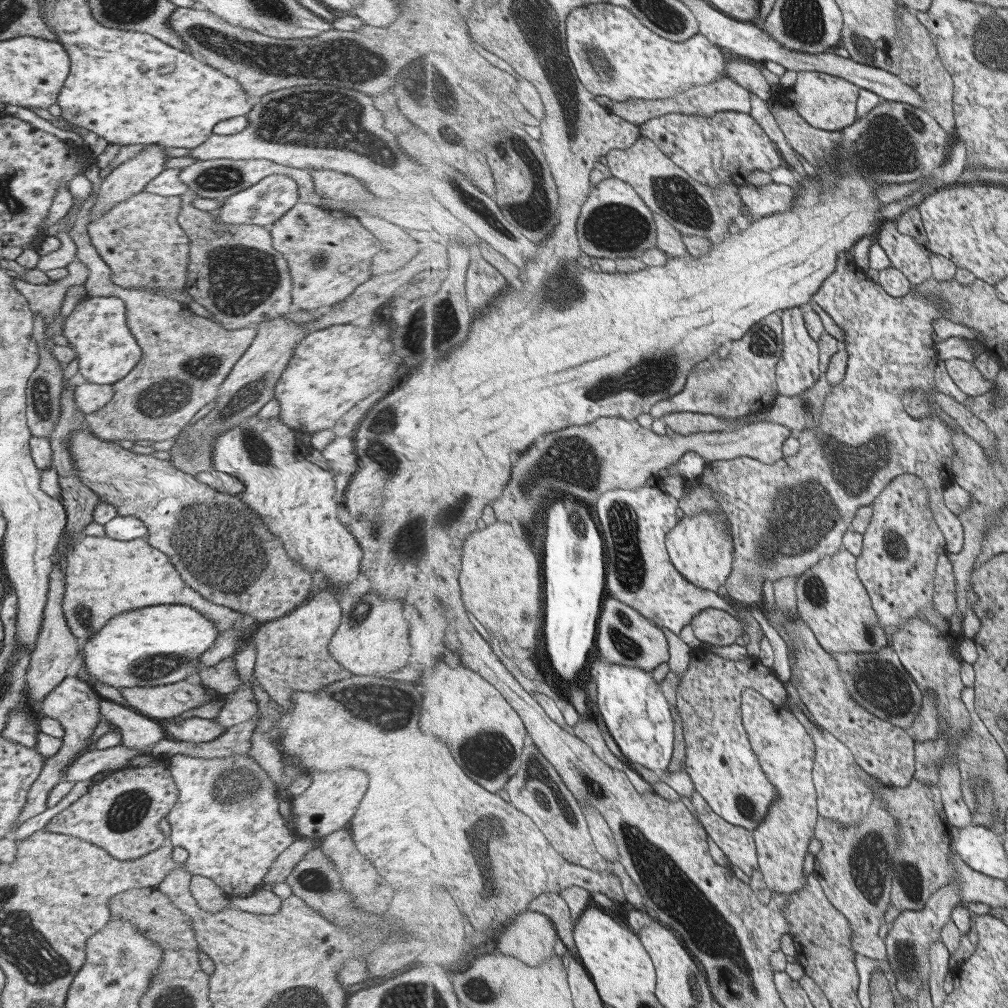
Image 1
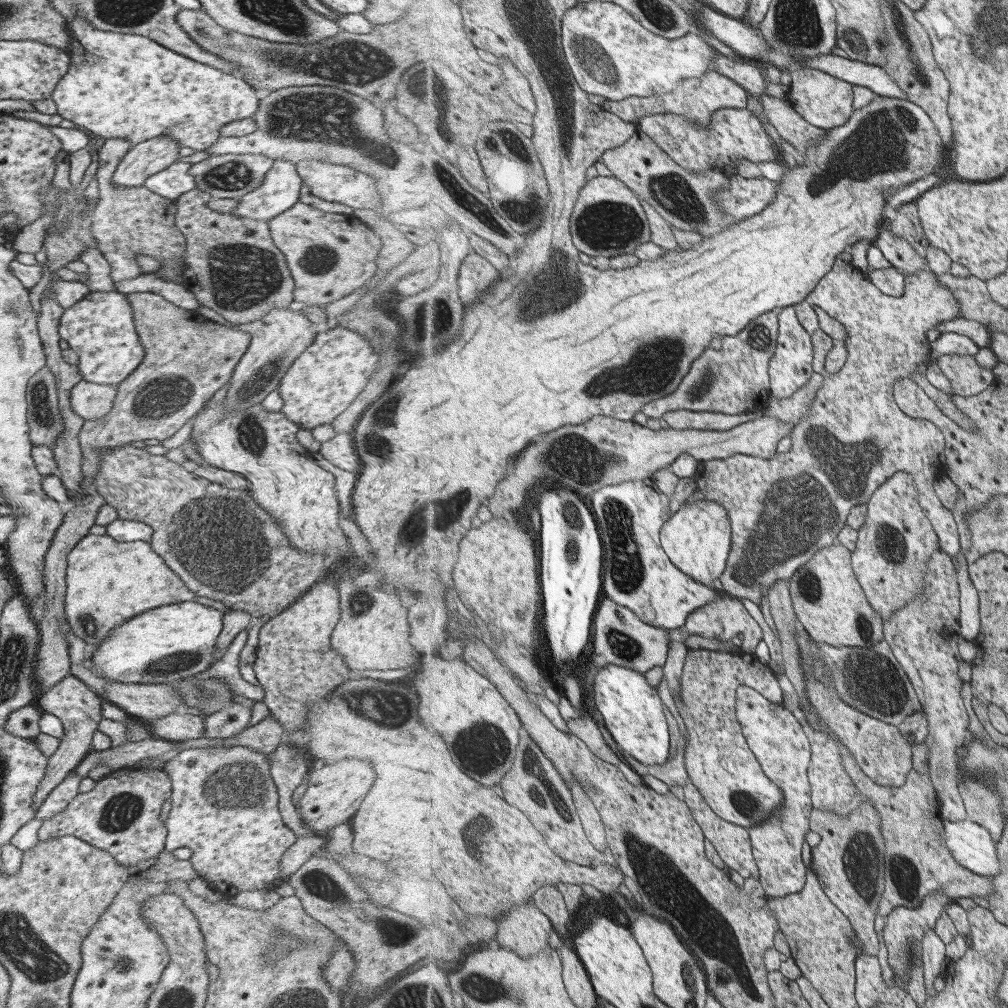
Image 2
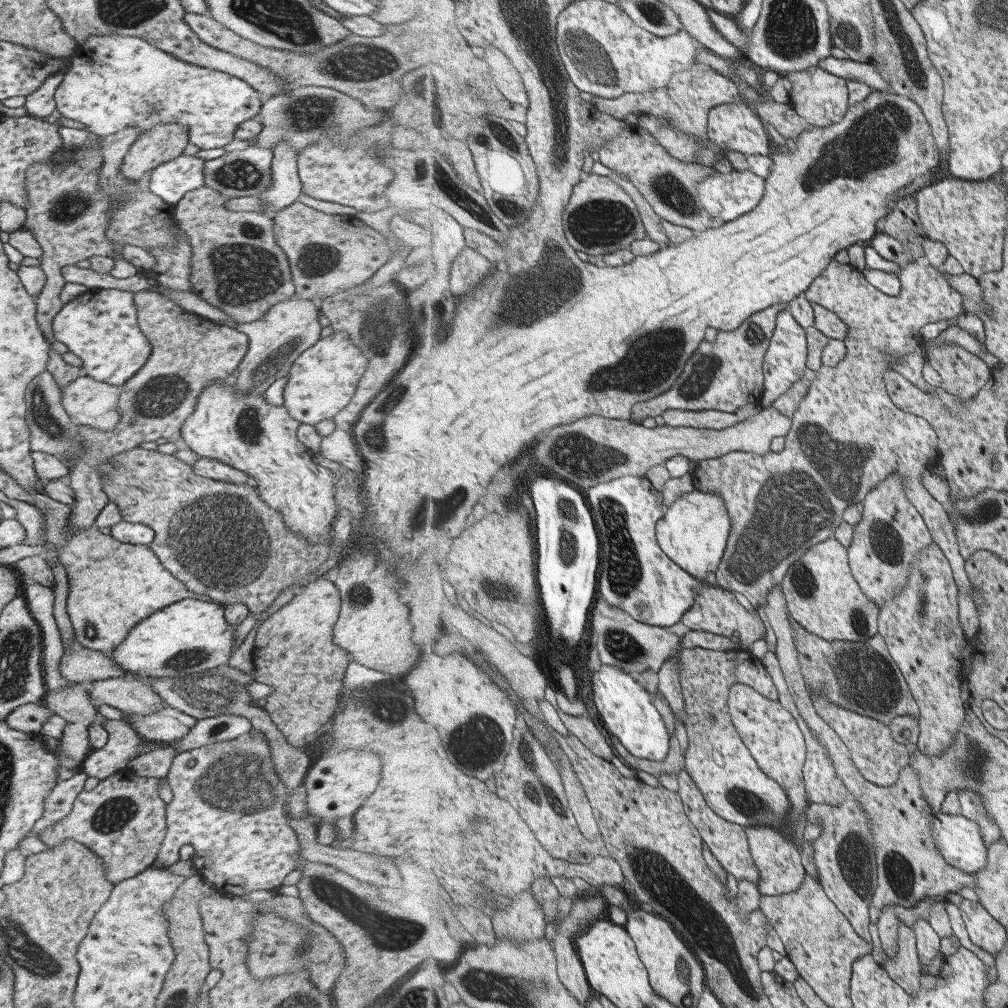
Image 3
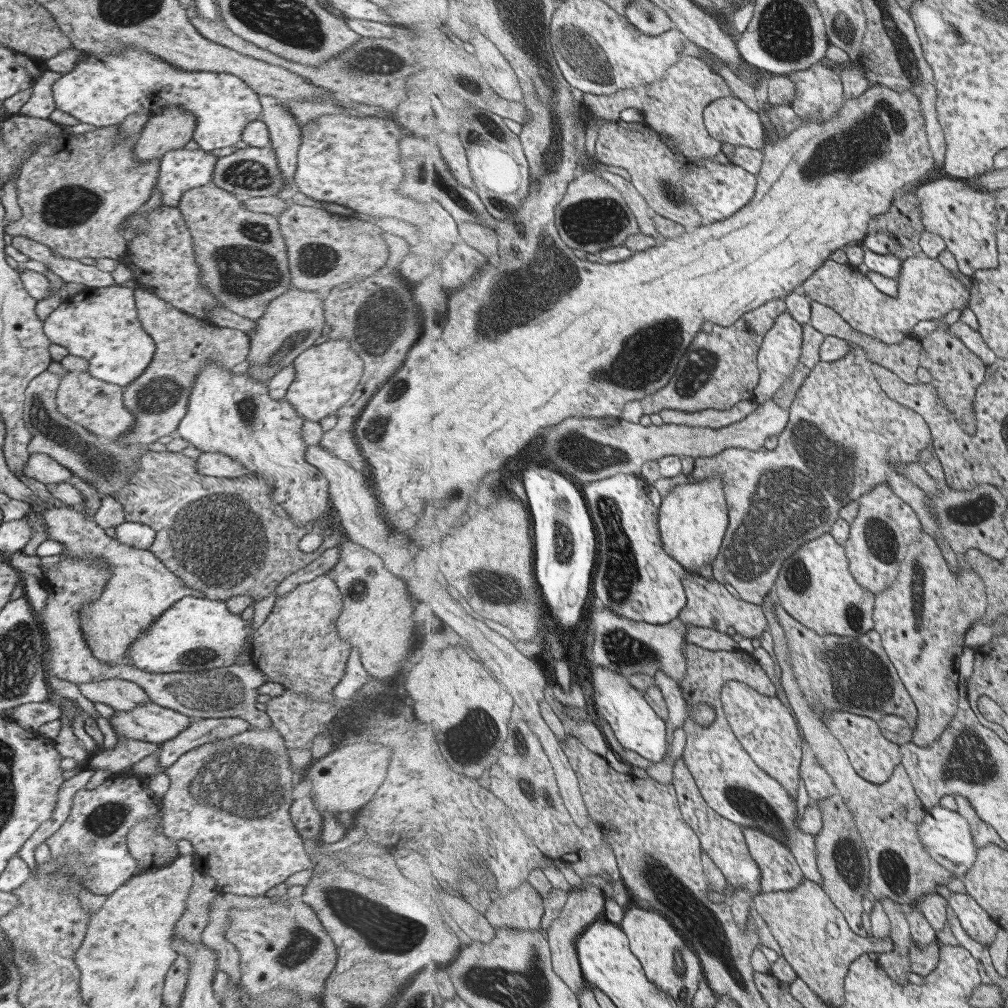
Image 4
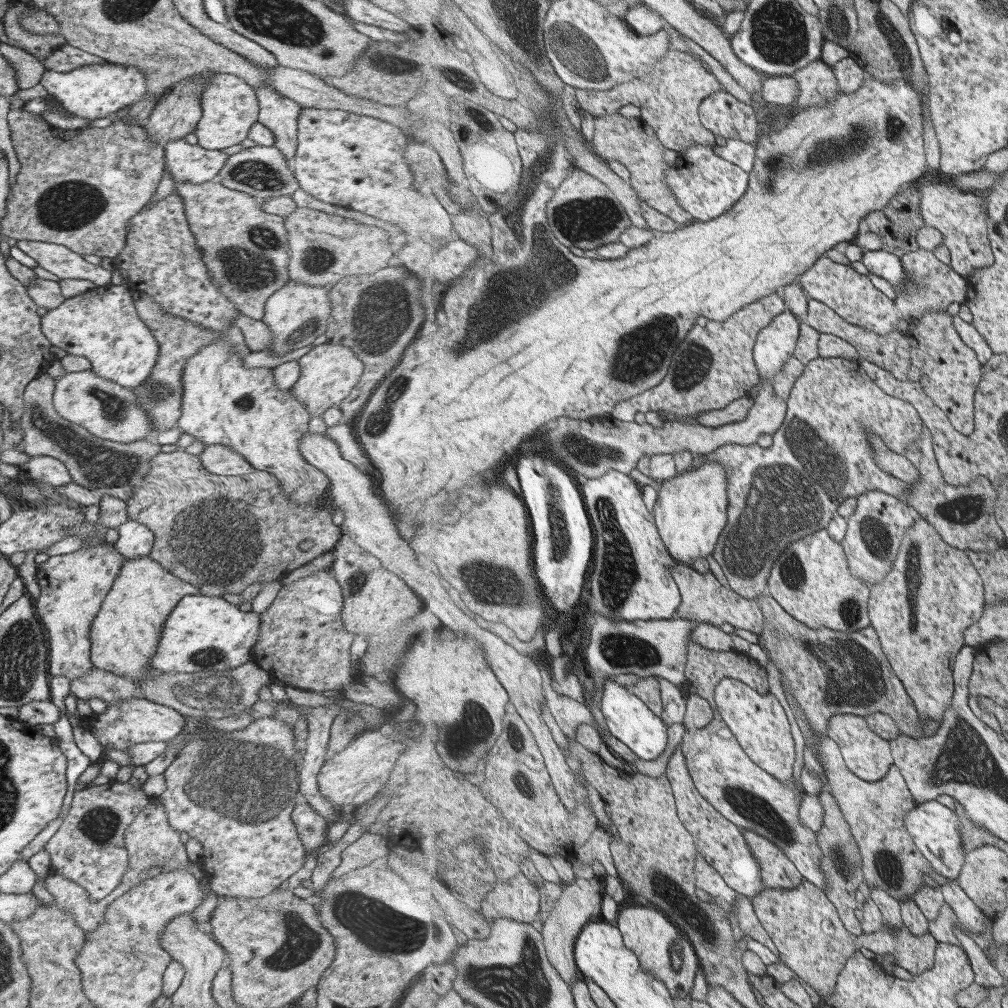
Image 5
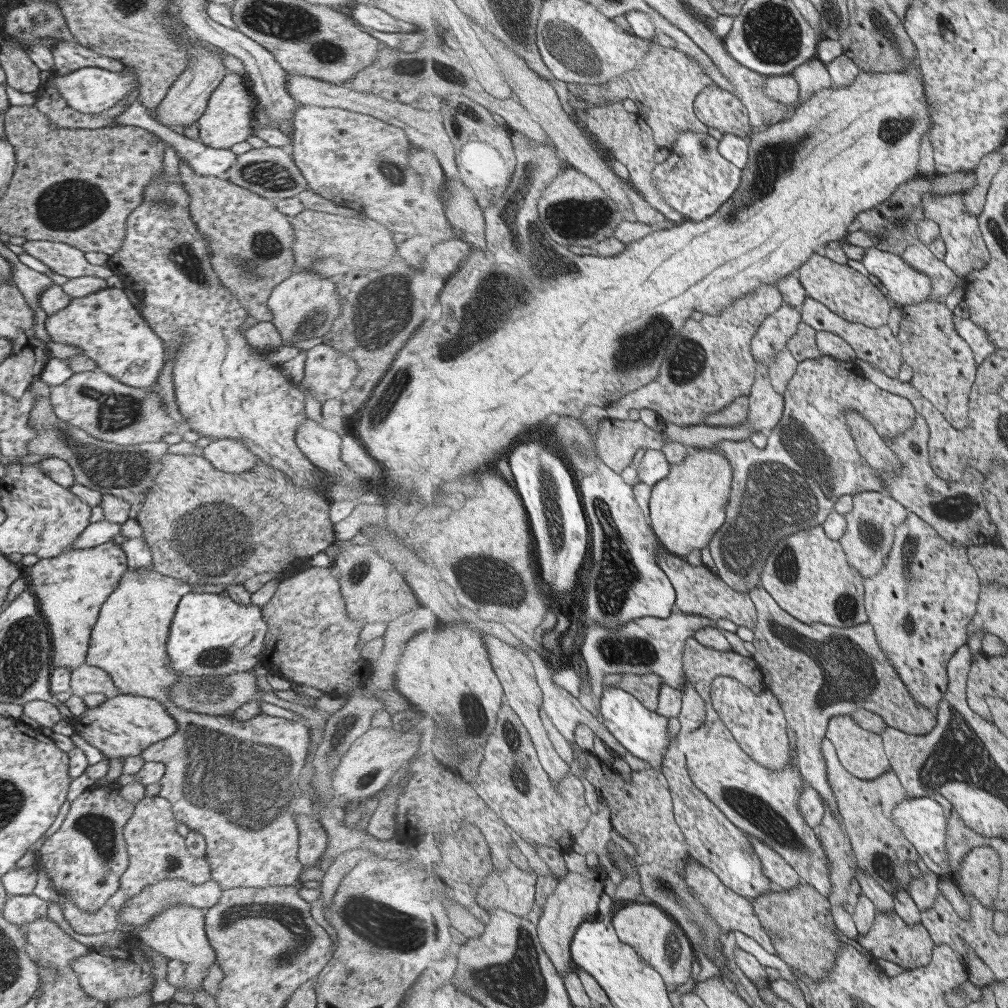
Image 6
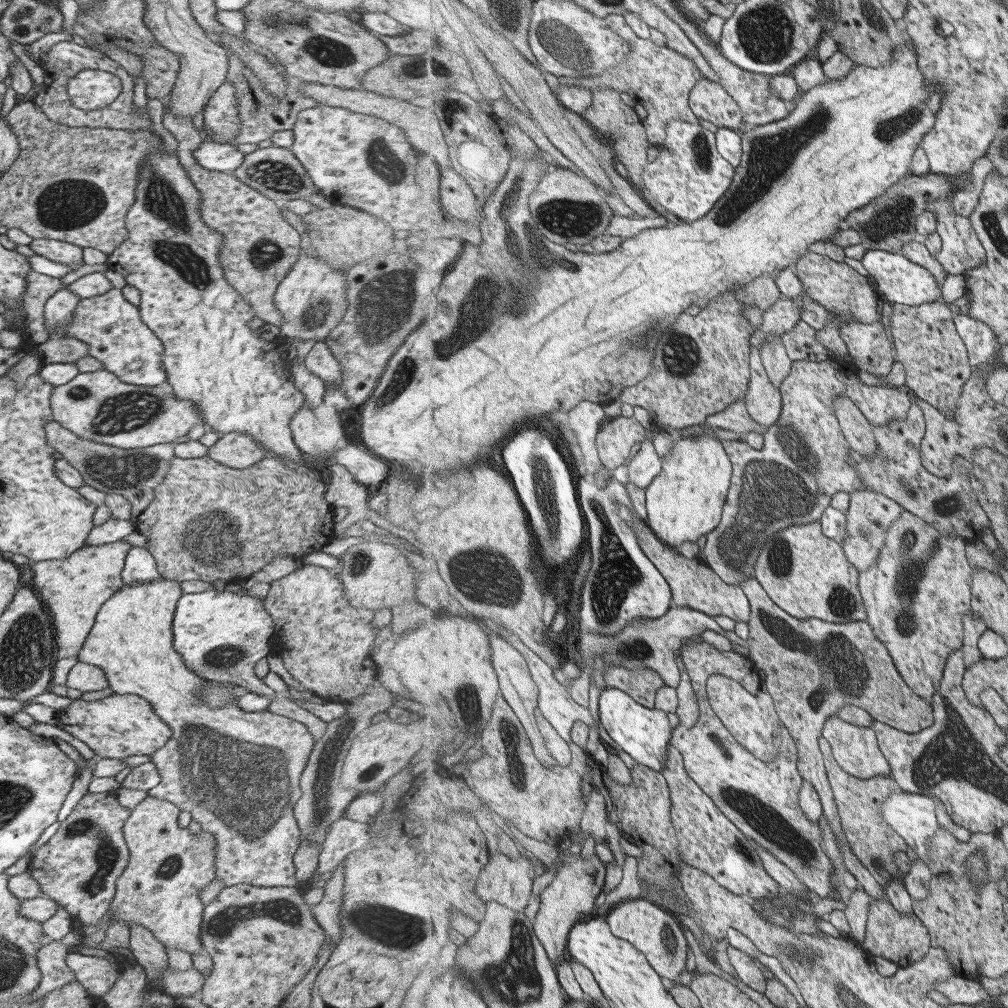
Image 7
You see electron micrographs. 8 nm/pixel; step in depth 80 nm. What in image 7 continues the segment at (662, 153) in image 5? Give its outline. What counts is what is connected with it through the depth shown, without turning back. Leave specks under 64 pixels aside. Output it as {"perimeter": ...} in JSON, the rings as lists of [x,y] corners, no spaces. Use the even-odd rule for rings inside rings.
{"perimeter":[[[595,88],[593,91],[593,104],[584,112],[583,117],[599,131],[612,141],[613,148],[616,150],[617,160],[621,162],[628,172],[628,176],[632,184],[638,187],[642,192],[643,200],[657,212],[669,220],[669,226],[674,227],[678,224],[685,224],[682,218],[676,214],[666,210],[655,202],[655,198],[649,194],[647,188],[643,188],[643,171],[649,165],[647,160],[647,152],[654,145],[648,137],[648,130],[644,127],[644,122],[639,118],[639,114],[635,112],[633,107],[627,106],[621,100],[620,92],[612,88]]]}

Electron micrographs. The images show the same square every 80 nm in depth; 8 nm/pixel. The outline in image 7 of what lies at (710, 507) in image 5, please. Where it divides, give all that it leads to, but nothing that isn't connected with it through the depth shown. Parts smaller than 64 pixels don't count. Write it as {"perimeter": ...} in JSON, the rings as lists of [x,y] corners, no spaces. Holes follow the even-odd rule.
{"perimeter":[[[700,434],[700,436],[674,438],[672,451],[661,458],[664,464],[663,472],[645,489],[647,523],[654,533],[671,547],[681,546],[683,542],[697,542],[701,536],[707,538],[710,532],[720,526],[724,518],[724,506],[729,500],[734,468],[722,440],[716,439],[715,434],[711,436]]]}

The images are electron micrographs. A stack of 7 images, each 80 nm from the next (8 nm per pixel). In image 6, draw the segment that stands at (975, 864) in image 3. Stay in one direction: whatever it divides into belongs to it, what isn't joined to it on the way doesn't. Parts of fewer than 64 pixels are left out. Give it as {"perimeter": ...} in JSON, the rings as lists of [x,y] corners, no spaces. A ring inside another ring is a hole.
{"perimeter":[[[933,797],[913,798],[902,800],[895,808],[893,820],[902,828],[904,835],[916,846],[922,856],[924,864],[941,877],[952,876],[952,864],[950,854],[946,849],[948,839],[948,827],[952,817],[947,818],[945,808],[933,800]]]}

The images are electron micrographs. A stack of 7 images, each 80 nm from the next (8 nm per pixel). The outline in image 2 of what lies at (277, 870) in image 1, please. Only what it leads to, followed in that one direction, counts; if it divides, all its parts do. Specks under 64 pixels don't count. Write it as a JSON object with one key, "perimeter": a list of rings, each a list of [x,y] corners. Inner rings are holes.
{"perimeter":[[[314,835],[312,837],[296,837],[296,841],[285,850],[280,858],[281,879],[295,872],[311,855],[311,853],[323,846],[326,835]]]}

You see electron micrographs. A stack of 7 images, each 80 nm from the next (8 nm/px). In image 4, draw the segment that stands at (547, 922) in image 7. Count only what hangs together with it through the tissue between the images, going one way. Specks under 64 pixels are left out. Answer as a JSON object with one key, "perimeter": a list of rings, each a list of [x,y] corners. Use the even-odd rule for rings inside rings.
{"perimeter":[[[585,884],[579,885],[573,894],[572,889],[569,894],[573,896],[568,900],[560,912],[560,917],[556,918],[546,931],[549,936],[550,948],[553,949],[553,964],[556,964],[556,972],[564,977],[565,982],[579,995],[589,985],[584,977],[582,966],[579,960],[578,939],[587,929],[597,921],[605,920],[606,901],[601,889],[593,888],[589,896],[585,896],[587,887]]]}

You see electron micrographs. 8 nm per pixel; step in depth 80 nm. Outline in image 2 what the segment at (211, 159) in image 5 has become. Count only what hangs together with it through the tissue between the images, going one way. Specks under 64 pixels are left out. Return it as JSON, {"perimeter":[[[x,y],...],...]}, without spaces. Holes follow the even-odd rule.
{"perimeter":[[[173,162],[167,168],[147,177],[143,186],[162,198],[176,201],[181,194],[195,189],[195,179],[189,175],[189,170],[190,164]]]}

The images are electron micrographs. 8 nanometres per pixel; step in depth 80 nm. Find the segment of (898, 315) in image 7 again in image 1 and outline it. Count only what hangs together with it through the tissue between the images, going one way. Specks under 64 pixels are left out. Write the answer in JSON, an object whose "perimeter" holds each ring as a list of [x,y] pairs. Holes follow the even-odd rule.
{"perimeter":[[[946,361],[946,369],[957,386],[972,397],[987,394],[995,387],[995,381],[987,380],[974,362]]]}

